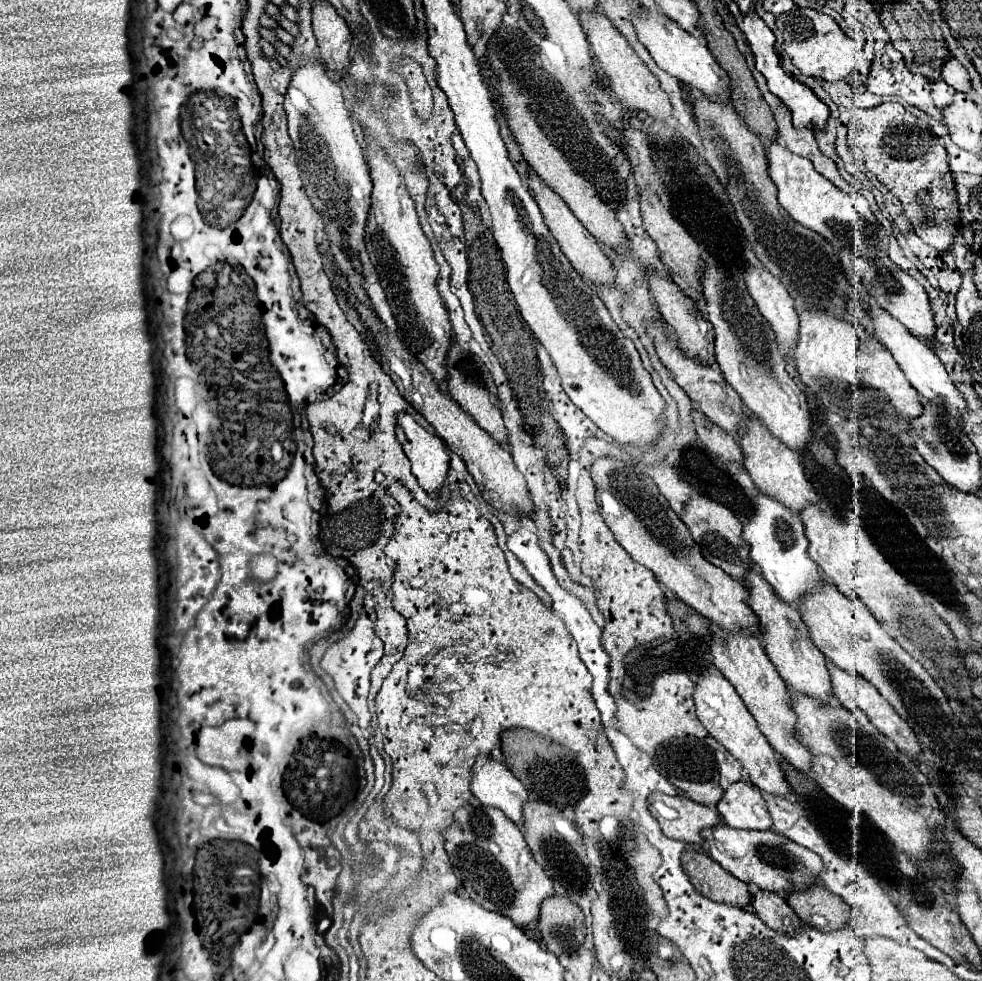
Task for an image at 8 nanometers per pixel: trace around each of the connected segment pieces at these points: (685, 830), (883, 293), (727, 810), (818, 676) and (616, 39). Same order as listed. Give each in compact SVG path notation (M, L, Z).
M656 792L650 798L650 812L660 822L660 828L668 838L702 846L702 830L720 826L720 814L716 810L686 796L666 796Z
M844 250L842 252L842 264L844 268L856 268L862 284L866 284L870 296L880 304L880 308L884 308L892 318L900 320L908 332L912 332L916 338L932 342L932 336L936 334L936 324L932 320L932 308L930 308L930 300L926 290L908 274L904 274L888 256L878 254L876 260L866 260L864 256L858 256L852 250Z
M734 782L718 802L724 824L740 830L770 830L772 816L760 790L746 782Z
M750 570L746 584L750 584L748 586L748 590L750 590L748 604L760 618L760 626L764 630L762 640L764 640L766 654L774 662L774 666L780 672L780 676L784 678L784 682L790 686L790 690L794 690L796 696L808 696L808 698L816 700L820 706L834 706L838 700L832 692L826 656L814 646L812 638L808 636L808 628L802 622L800 612L796 608L792 608L790 604L778 600L772 586L756 570Z
M602 12L584 14L582 16L582 28L586 30L588 42L590 42L594 54L596 54L600 66L602 66L602 72L610 80L610 88L622 100L622 104L628 106L628 110L642 110L648 116L652 116L654 120L660 120L660 122L666 124L666 120L672 114L672 104L670 104L668 94L660 88L658 78L634 54L634 50L628 46L624 36L612 26L612 22Z

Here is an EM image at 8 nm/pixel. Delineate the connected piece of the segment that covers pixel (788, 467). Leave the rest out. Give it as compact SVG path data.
M750 414L750 420L746 422L746 434L738 438L742 452L744 452L744 468L748 470L750 478L754 480L756 488L760 492L764 492L766 496L772 496L774 500L782 502L786 508L790 508L796 516L800 516L800 512L808 506L808 504L816 504L820 506L818 494L814 490L814 486L810 484L810 480L806 478L806 472L802 468L800 456L790 450L788 446L784 446L778 438L774 438L768 428L764 428L764 424L760 424L760 420L756 420Z

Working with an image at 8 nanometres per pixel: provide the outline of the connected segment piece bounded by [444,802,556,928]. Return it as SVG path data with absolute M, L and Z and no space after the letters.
M478 802L460 808L454 816L454 824L444 832L446 852L466 894L480 906L508 916L520 928L538 922L540 904L546 896L554 896L556 890L534 860L518 826L502 810Z

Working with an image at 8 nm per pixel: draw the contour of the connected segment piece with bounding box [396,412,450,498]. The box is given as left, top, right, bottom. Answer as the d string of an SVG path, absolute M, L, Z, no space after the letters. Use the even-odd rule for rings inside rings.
M402 412L398 416L396 436L404 446L408 460L412 462L412 474L418 484L436 498L448 478L450 456L442 440L430 434L412 412Z

